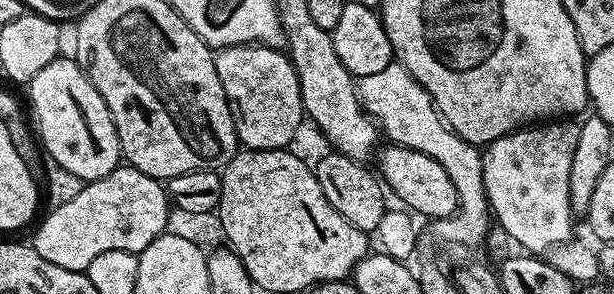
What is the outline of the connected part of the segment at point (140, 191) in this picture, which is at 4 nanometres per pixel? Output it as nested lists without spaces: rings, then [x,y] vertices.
[[[119,165],[107,177],[86,182],[85,188],[73,198],[67,201],[67,205],[59,205],[52,208],[36,224],[32,232],[32,247],[37,250],[39,257],[46,261],[51,261],[51,265],[60,265],[62,269],[71,269],[72,271],[88,272],[91,261],[99,257],[99,253],[111,253],[112,251],[131,251],[140,253],[151,245],[160,235],[166,234],[169,223],[169,211],[171,204],[166,188],[162,180],[153,179],[147,173],[128,165]]]

